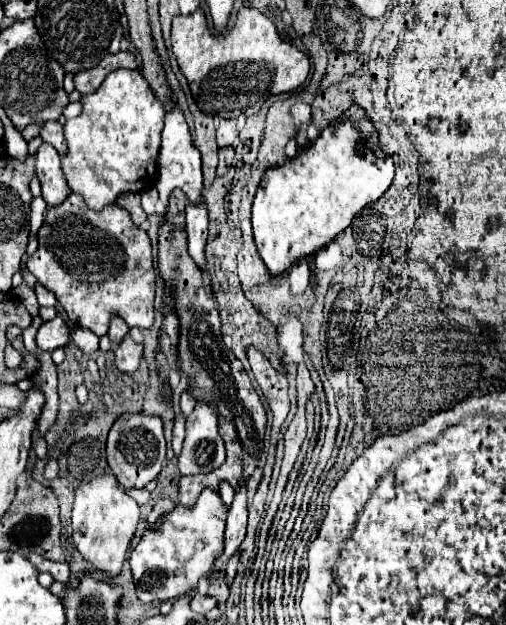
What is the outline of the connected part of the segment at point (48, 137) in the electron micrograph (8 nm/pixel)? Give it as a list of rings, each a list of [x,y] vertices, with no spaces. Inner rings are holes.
[[[43,122],[41,138],[43,138],[43,142],[51,144],[59,152],[59,156],[67,154],[67,142],[63,136],[63,126],[59,122]]]

